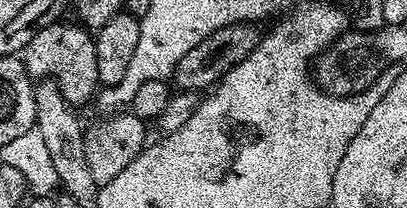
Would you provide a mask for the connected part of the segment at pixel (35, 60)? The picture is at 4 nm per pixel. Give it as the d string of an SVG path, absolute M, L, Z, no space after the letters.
M56 20L50 22L49 25L43 26L33 36L33 40L29 40L29 44L25 44L21 51L21 61L27 70L27 74L32 80L50 80L56 82L61 88L61 92L65 96L65 100L70 102L72 106L82 107L82 102L87 102L100 89L99 73L97 72L97 56L95 55L95 44L92 35L86 26L76 24L74 21L63 22L64 20Z

